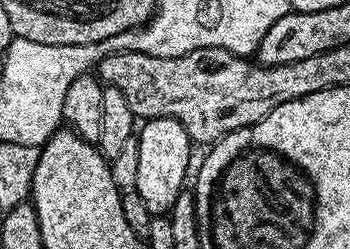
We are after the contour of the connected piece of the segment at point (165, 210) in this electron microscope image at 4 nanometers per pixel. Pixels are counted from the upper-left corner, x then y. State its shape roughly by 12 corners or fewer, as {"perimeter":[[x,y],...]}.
{"perimeter":[[173,118],[140,127],[136,190],[165,216],[190,177],[189,133]]}

